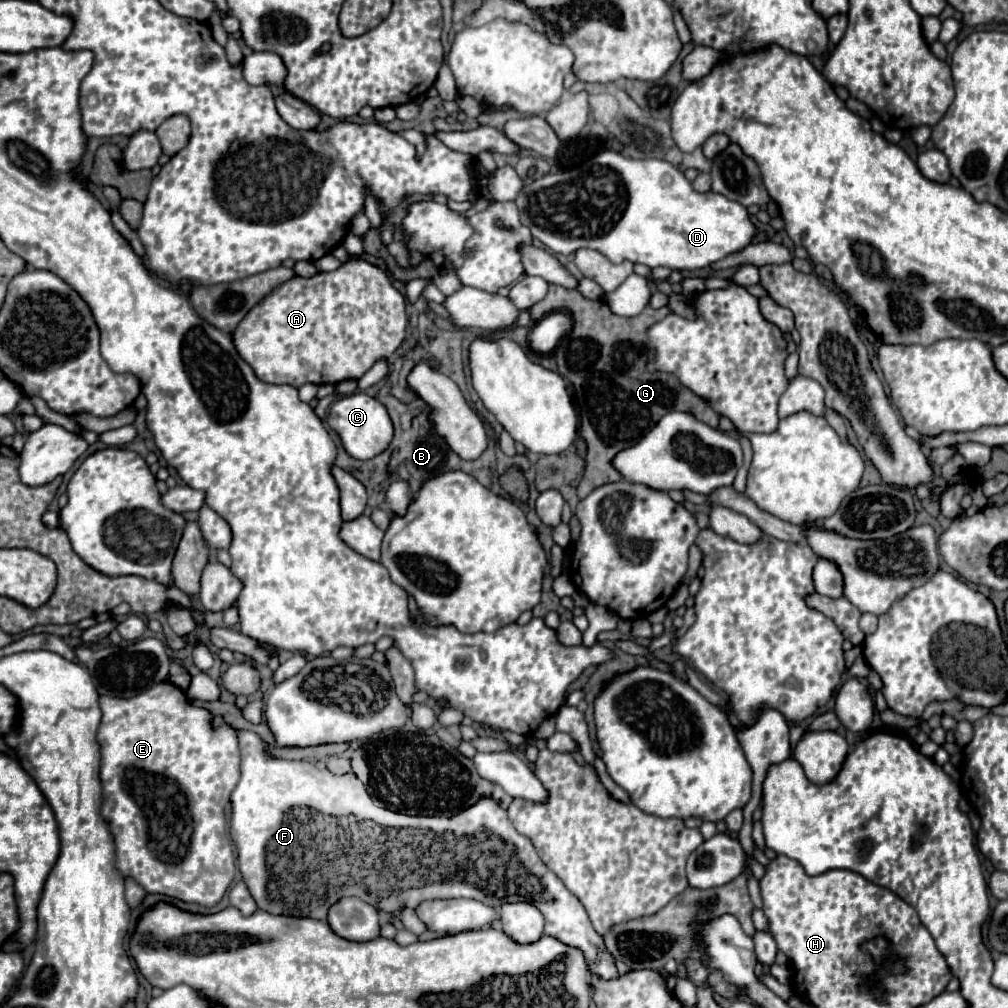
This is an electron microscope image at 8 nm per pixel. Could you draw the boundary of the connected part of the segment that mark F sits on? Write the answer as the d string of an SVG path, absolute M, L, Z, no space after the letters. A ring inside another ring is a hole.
M237 729L237 737L239 737L239 749L241 749L241 779L237 783L237 787L231 793L231 825L229 825L229 833L231 839L235 841L237 847L237 861L239 861L239 871L243 875L245 885L249 887L255 903L259 905L259 909L271 913L271 915L287 915L287 917L311 917L311 919L325 919L329 907L341 899L341 897L359 897L365 903L383 909L387 913L399 913L405 907L405 901L409 895L405 895L405 891L411 889L411 907L417 907L421 901L427 899L477 899L483 901L489 907L501 907L505 903L517 903L517 901L527 901L531 905L535 905L543 917L545 917L545 935L559 939L561 943L569 945L569 947L577 947L583 951L585 959L587 959L587 967L591 975L597 975L601 979L617 979L619 971L615 965L613 955L607 951L603 937L597 935L593 931L593 925L585 913L585 909L581 907L579 899L561 883L561 879L557 879L557 875L553 875L537 857L537 851L533 847L533 843L529 843L529 839L525 839L525 835L517 833L517 829L513 827L513 823L509 823L507 819L507 811L501 809L493 799L481 799L481 803L475 803L473 807L461 811L459 815L453 817L411 817L411 815L403 815L403 813L393 813L387 809L381 809L373 803L373 799L369 797L369 793L365 791L365 785L353 775L353 773L345 773L345 775L333 775L327 769L317 769L313 763L309 761L287 761L287 759L275 759L269 755L267 743L263 743L263 739L253 733L253 731L243 731ZM475 885L485 885L485 891L477 889Z

